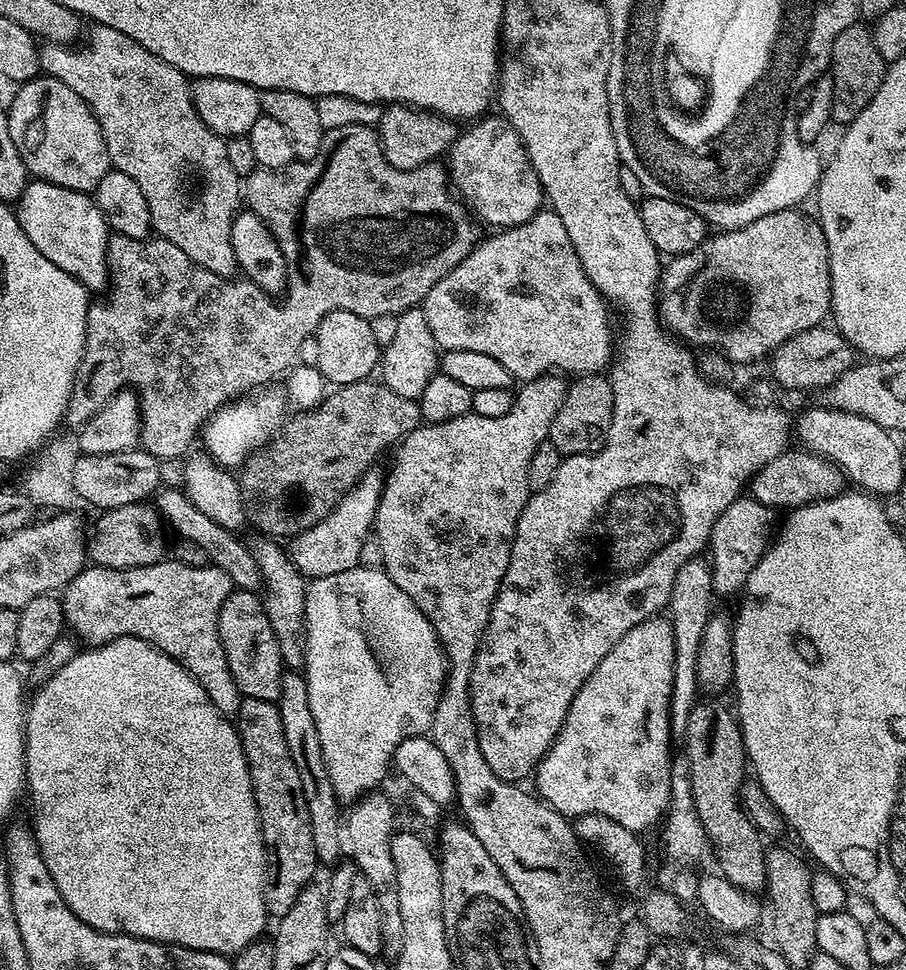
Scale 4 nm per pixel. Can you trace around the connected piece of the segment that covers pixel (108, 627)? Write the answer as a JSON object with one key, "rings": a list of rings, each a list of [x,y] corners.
{"rings":[[[165,558],[159,560],[157,564],[151,564],[150,566],[138,566],[137,568],[102,568],[99,566],[85,567],[83,572],[71,577],[63,585],[64,592],[64,604],[62,600],[62,608],[68,613],[63,613],[62,620],[69,624],[70,627],[76,628],[76,632],[80,636],[85,636],[85,645],[99,646],[101,644],[107,644],[110,638],[118,636],[138,636],[141,640],[145,640],[147,644],[154,644],[158,650],[171,654],[173,658],[180,662],[180,665],[184,667],[187,672],[194,677],[197,682],[202,686],[202,690],[206,690],[206,694],[210,698],[210,702],[214,702],[214,706],[222,713],[223,716],[232,718],[235,717],[236,711],[240,709],[240,701],[242,699],[242,690],[237,687],[236,679],[230,674],[230,666],[226,662],[226,654],[222,650],[222,644],[218,638],[218,630],[216,629],[216,612],[220,609],[220,603],[223,597],[230,595],[234,591],[234,586],[229,581],[228,576],[221,571],[220,568],[215,566],[202,566],[202,565],[190,565],[184,563],[179,558]]]}

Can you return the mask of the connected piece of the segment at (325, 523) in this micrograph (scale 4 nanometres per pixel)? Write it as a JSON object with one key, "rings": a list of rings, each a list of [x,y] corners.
{"rings":[[[376,470],[365,472],[347,492],[339,497],[331,508],[331,512],[317,521],[320,528],[316,526],[316,532],[305,528],[308,536],[303,532],[299,533],[304,540],[301,540],[298,534],[291,537],[290,555],[301,576],[315,578],[340,574],[360,564],[362,546],[364,541],[369,539],[376,522],[376,510],[384,489],[384,481],[385,477],[379,476]]]}

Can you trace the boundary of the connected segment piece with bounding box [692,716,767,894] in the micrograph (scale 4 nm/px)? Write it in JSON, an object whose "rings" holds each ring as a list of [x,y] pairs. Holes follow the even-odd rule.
{"rings":[[[720,716],[712,724],[708,740],[692,752],[692,780],[696,783],[696,805],[694,811],[704,833],[708,835],[711,851],[716,851],[720,863],[719,875],[728,879],[734,886],[751,894],[765,887],[767,862],[766,845],[760,841],[750,817],[740,805],[740,783],[746,772],[746,749],[742,743],[740,730],[735,719]],[[733,720],[733,721],[732,721]]]}

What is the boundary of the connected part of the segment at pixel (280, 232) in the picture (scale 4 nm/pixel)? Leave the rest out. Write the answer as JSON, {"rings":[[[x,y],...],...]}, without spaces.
{"rings":[[[342,129],[327,130],[324,134],[324,143],[320,145],[320,152],[313,160],[293,162],[284,168],[257,166],[246,178],[247,207],[258,213],[265,226],[271,230],[272,237],[278,242],[288,266],[294,266],[289,262],[294,262],[298,256],[302,256],[302,254],[296,254],[296,250],[298,250],[296,240],[300,238],[298,234],[302,234],[302,206],[310,204],[310,182],[320,172],[319,158],[326,158],[328,162],[336,159],[336,156],[326,156],[326,154],[336,154],[336,148],[327,148],[327,146],[336,146],[336,138],[338,138],[338,142],[344,142]]]}

